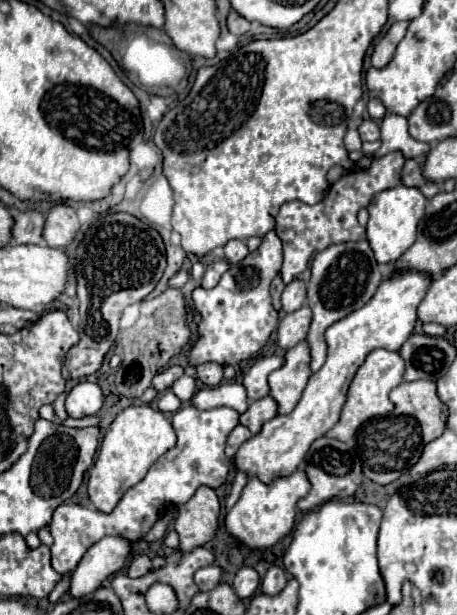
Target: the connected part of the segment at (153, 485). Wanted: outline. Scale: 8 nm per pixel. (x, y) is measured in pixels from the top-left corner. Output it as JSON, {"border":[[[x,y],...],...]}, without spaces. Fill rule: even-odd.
{"border":[[[186,404],[176,410],[176,414],[172,416],[172,426],[178,436],[176,446],[156,460],[144,480],[130,488],[110,514],[102,514],[78,504],[62,504],[54,510],[54,518],[50,524],[50,532],[54,538],[54,544],[50,546],[52,568],[58,574],[72,572],[86,550],[104,536],[124,536],[130,542],[138,542],[148,534],[154,522],[168,508],[186,504],[200,486],[208,486],[214,490],[222,486],[230,472],[230,460],[224,454],[224,446],[228,434],[238,426],[238,418],[240,414],[226,406],[198,410],[192,404]]]}

